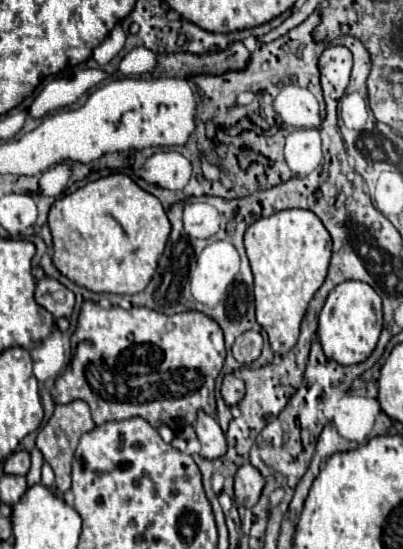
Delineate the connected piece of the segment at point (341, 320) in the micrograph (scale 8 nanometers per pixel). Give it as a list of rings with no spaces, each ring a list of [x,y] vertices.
[[[346,280],[338,284],[326,298],[326,304],[320,312],[318,338],[324,348],[324,354],[336,360],[342,366],[364,362],[378,344],[382,332],[382,300],[376,290],[358,280]]]

